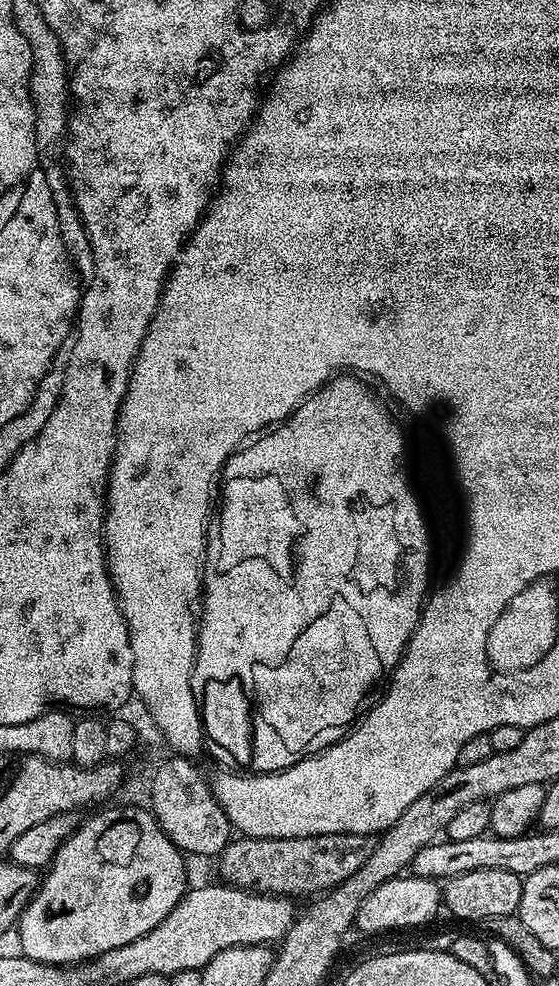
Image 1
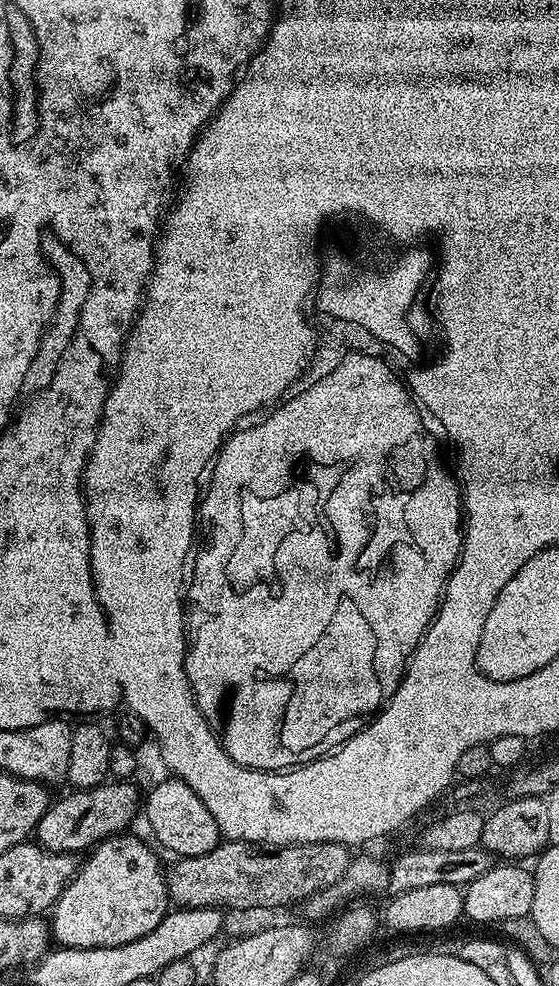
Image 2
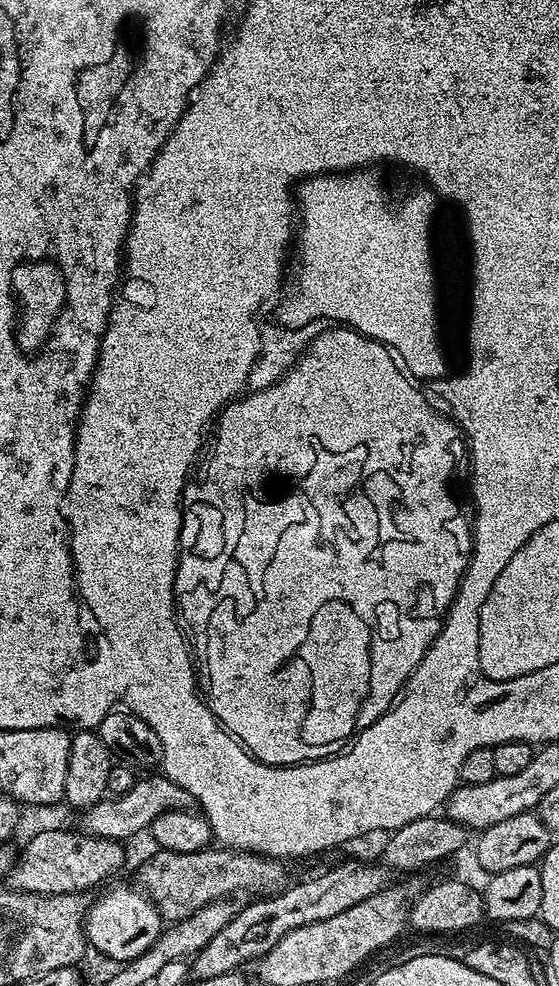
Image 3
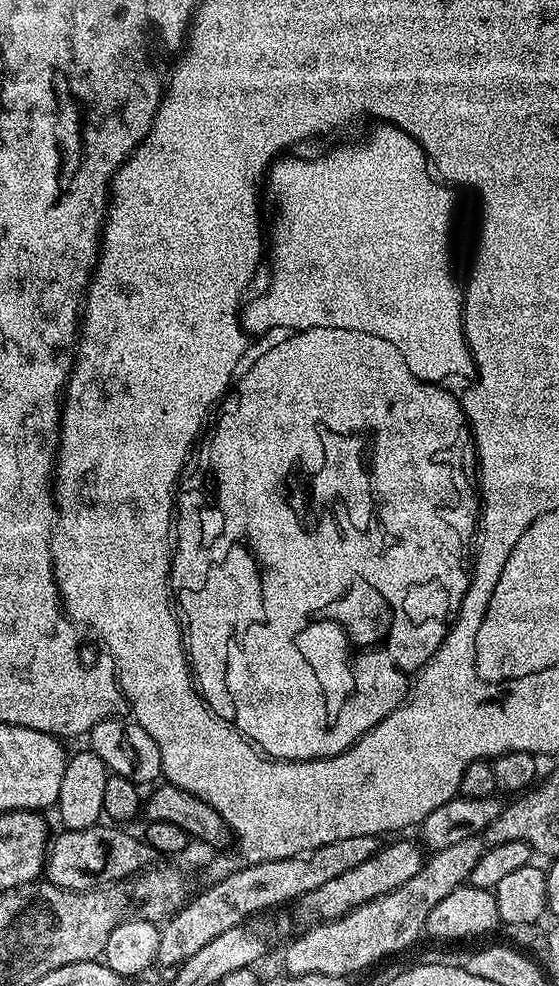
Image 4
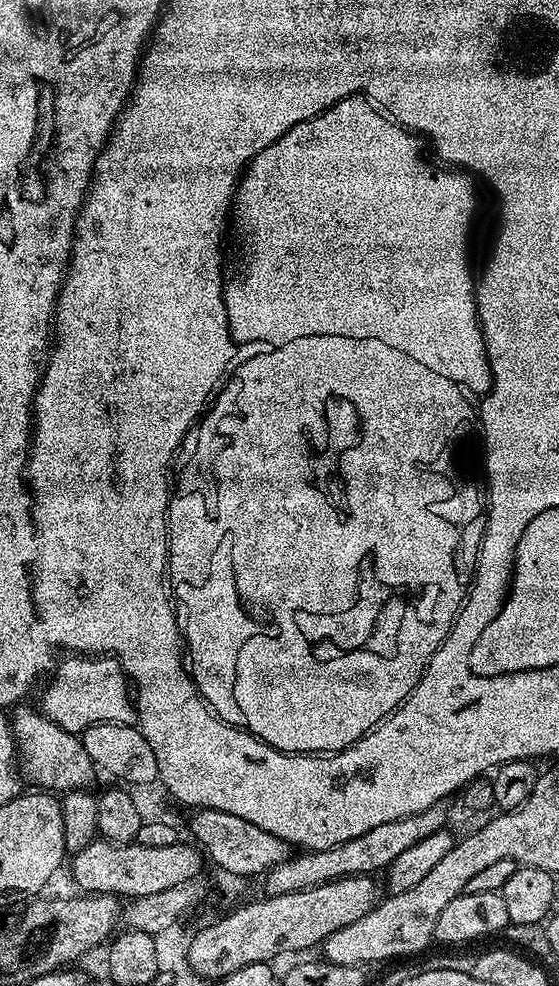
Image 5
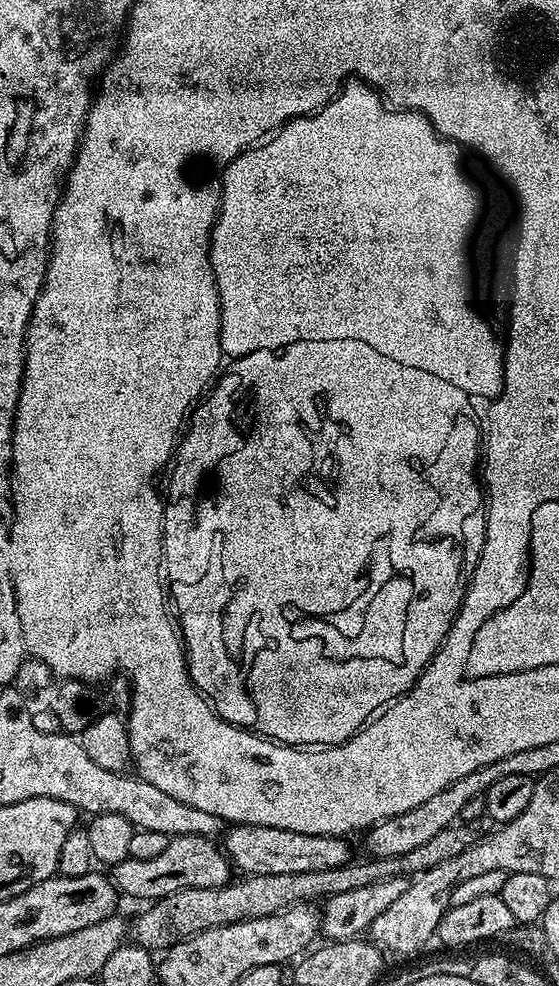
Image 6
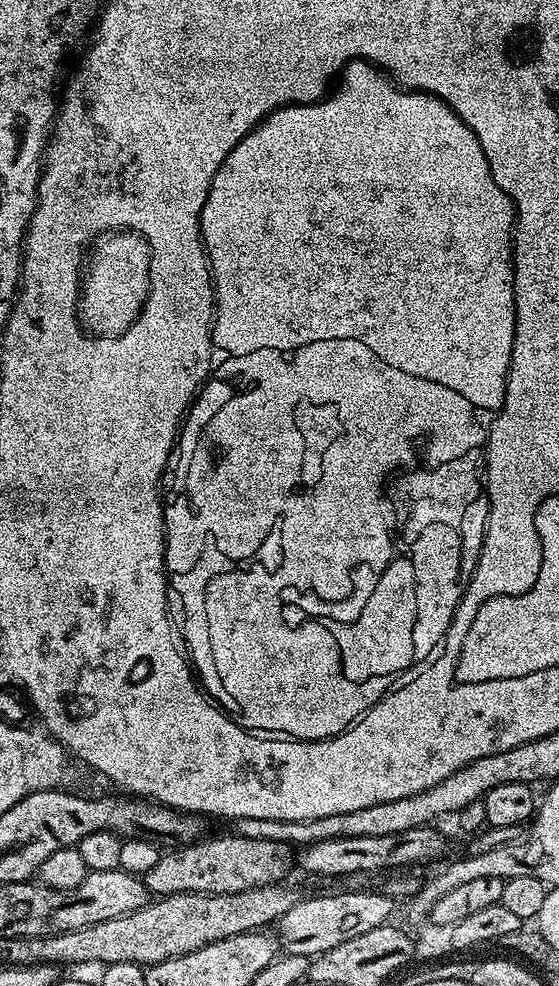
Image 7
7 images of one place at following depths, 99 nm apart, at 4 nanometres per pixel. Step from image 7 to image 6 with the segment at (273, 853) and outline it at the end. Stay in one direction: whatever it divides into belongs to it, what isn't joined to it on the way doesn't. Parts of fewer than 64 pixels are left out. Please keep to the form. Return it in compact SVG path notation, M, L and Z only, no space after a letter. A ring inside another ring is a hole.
M174 836L169 839L166 850L155 858L134 858L118 862L111 869L111 879L117 889L136 900L155 902L176 891L194 887L222 887L233 879L234 869L221 845L206 836Z

